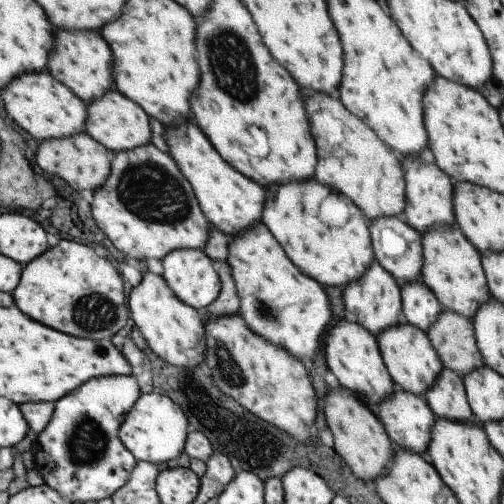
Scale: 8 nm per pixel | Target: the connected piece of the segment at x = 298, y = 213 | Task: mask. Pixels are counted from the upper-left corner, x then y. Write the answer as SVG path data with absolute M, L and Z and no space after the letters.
M315 177L302 182L294 180L288 184L269 184L265 188L261 220L281 244L289 259L322 286L344 288L350 281L358 280L375 259L368 218L347 196L332 192L324 184L318 184Z

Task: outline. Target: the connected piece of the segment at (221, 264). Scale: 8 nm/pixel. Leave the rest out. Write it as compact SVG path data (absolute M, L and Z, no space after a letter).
M218 261L215 265L219 274L221 289L214 302L202 311L205 322L212 317L231 315L239 312L240 301L233 276L231 275L230 265L227 261Z

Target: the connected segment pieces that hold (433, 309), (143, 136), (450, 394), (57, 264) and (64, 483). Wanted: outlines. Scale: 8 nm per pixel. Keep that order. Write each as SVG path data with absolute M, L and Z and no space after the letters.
M421 280L401 286L402 318L427 332L444 309L437 296Z
M116 88L108 89L102 96L86 104L85 131L110 152L125 151L151 142L147 112Z
M449 368L440 371L424 397L436 417L467 423L474 420L463 378Z
M69 238L60 239L57 246L50 247L25 265L12 295L15 305L26 316L83 339L111 339L131 318L123 278L112 263L87 245Z
M130 374L128 376L101 376L87 380L58 399L50 422L43 431L40 431L40 434L37 434L37 441L32 450L35 457L34 468L43 477L44 484L72 502L82 503L111 497L114 492L122 488L138 460L122 444L119 428L141 394L137 377Z

